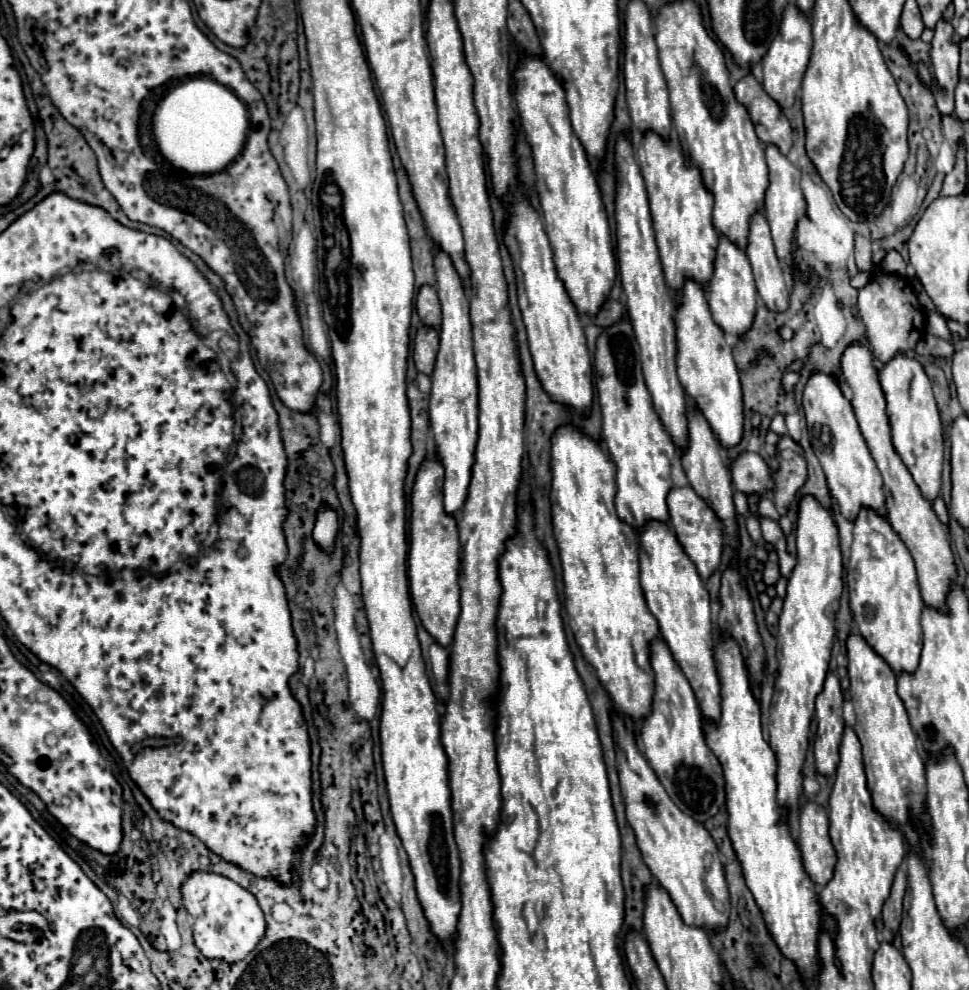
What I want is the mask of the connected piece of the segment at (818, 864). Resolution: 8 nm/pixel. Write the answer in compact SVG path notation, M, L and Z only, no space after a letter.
M809 801L801 809L797 843L803 857L803 867L811 881L821 887L827 885L833 877L837 855L829 837L829 815L819 803Z

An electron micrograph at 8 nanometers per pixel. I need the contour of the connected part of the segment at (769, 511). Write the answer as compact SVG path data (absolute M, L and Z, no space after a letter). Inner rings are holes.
M761 497L757 513L759 513L759 517L769 517L769 519L773 519L773 521L779 521L779 517L781 517L781 515L777 513L777 509L775 509L773 501L771 501L771 499L767 499L767 497Z

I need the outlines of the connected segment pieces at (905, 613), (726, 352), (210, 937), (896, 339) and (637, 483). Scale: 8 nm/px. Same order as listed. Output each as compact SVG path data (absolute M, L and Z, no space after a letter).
M863 509L855 519L853 545L847 561L847 589L859 635L897 675L913 673L919 665L923 635L919 619L925 607L919 595L915 563L887 519L871 509Z
M687 281L683 287L683 303L677 307L677 373L679 381L695 405L695 409L707 419L721 447L731 449L739 445L743 437L743 393L739 385L739 373L731 355L731 347L725 341L723 331L715 325L709 313L709 305L703 287L695 281Z
M193 871L181 885L181 899L187 913L195 919L195 945L207 959L219 959L225 963L243 961L265 935L267 923L257 897L229 877L207 871Z
M875 275L861 291L859 291L859 315L865 323L865 331L869 335L869 345L875 351L875 357L883 363L891 361L899 353L907 353L915 349L917 341L923 337L919 327L923 327L923 309L917 301L917 295L911 291L905 279L893 275Z
M621 321L605 329L597 339L595 369L603 415L603 439L617 469L617 515L635 531L641 531L649 521L669 523L665 499L673 487L671 459L677 455L677 449L653 409L653 401L641 373L639 345L635 343L635 333L629 321Z

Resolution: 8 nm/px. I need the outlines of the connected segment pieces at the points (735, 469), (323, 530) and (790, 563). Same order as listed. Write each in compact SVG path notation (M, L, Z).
M743 453L731 467L733 485L737 491L749 495L763 495L771 479L767 463L757 453Z
M321 503L315 515L315 527L313 527L313 541L319 545L319 549L331 553L335 549L335 537L337 537L339 521L337 511L331 509L327 503Z
M785 549L783 553L777 551L777 555L779 555L779 565L781 565L781 575L783 575L783 577L789 577L791 569L795 567L795 559L787 553L787 549Z

